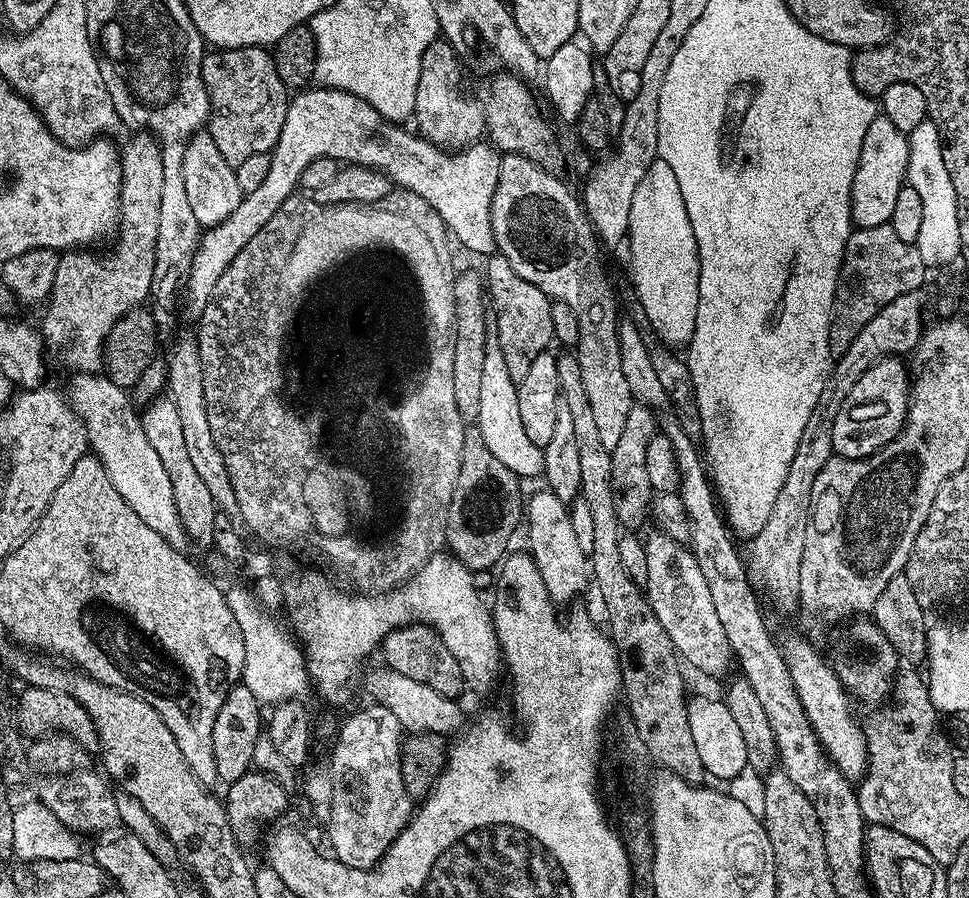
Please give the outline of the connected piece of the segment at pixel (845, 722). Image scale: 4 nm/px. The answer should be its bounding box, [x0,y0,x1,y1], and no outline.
[781,634,868,780]

